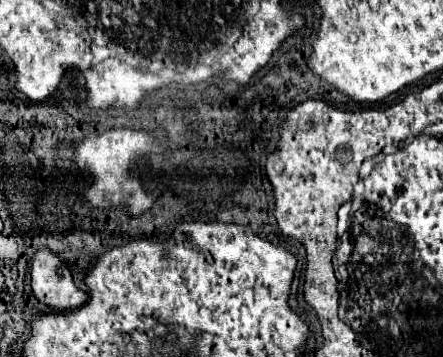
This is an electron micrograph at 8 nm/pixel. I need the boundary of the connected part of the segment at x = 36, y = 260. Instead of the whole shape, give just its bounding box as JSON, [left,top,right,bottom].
[31,247,87,309]

